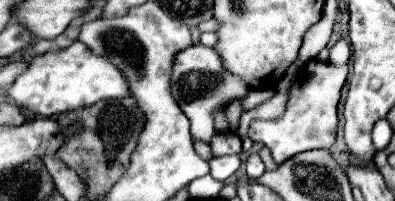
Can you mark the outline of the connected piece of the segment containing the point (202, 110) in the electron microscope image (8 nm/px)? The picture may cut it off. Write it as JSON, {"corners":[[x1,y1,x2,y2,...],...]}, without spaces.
{"corners":[[189,46,181,50,173,60,173,72,171,72,171,92,183,110,183,114,191,122,191,134,193,138,199,138,203,142,209,142,215,134,213,130,213,118,211,114,221,108,223,104,243,98,249,88,243,80,231,76,227,70,223,70,221,60,213,48,207,46]]}

